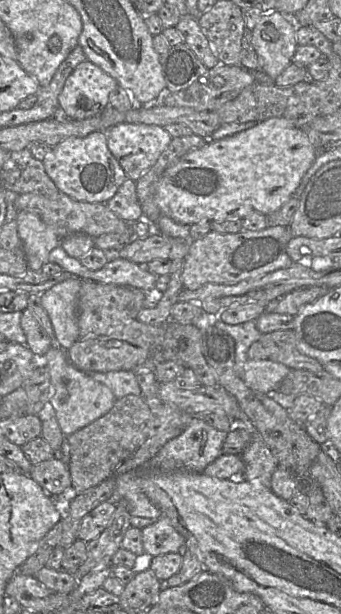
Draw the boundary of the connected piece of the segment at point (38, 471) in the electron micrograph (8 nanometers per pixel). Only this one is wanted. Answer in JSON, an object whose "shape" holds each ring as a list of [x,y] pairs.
{"shape":[[[56,457],[34,464],[30,476],[51,496],[71,487],[68,465]]]}

